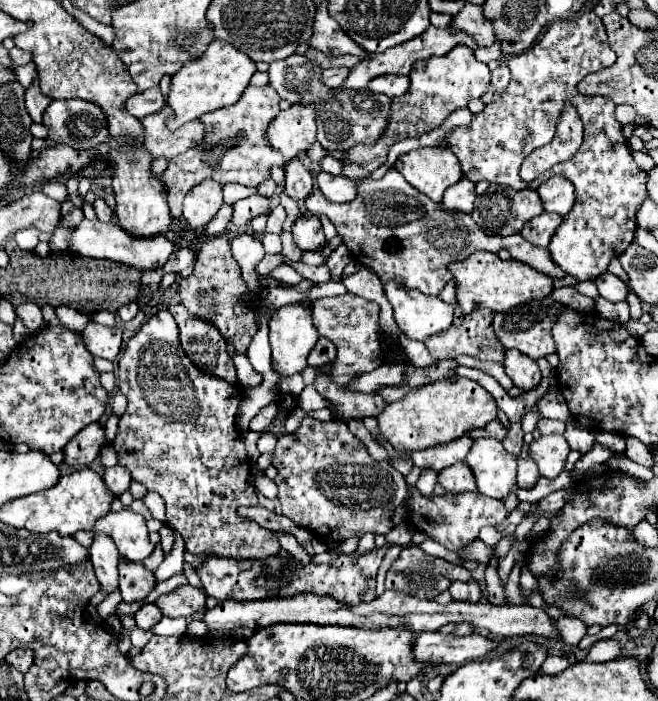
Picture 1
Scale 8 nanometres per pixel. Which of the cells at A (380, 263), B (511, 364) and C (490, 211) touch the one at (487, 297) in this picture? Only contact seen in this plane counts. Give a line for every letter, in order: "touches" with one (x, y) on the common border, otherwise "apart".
A: touches (467, 258)
B: apart
C: apart

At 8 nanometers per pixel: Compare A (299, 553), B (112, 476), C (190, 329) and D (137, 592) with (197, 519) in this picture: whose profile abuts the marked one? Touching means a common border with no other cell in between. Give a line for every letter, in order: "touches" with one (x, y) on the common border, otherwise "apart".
A: touches (277, 539)
B: touches (125, 468)
C: touches (189, 356)
D: apart

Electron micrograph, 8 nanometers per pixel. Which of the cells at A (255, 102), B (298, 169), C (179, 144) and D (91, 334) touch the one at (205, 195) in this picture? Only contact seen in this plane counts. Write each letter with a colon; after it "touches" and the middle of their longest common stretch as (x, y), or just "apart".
A: touches (192, 188)
B: apart
C: apart
D: apart

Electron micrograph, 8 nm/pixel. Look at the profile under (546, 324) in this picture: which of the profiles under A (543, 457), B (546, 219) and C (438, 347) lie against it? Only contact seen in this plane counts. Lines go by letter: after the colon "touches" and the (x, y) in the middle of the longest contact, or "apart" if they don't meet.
A: apart
B: apart
C: touches (496, 333)

